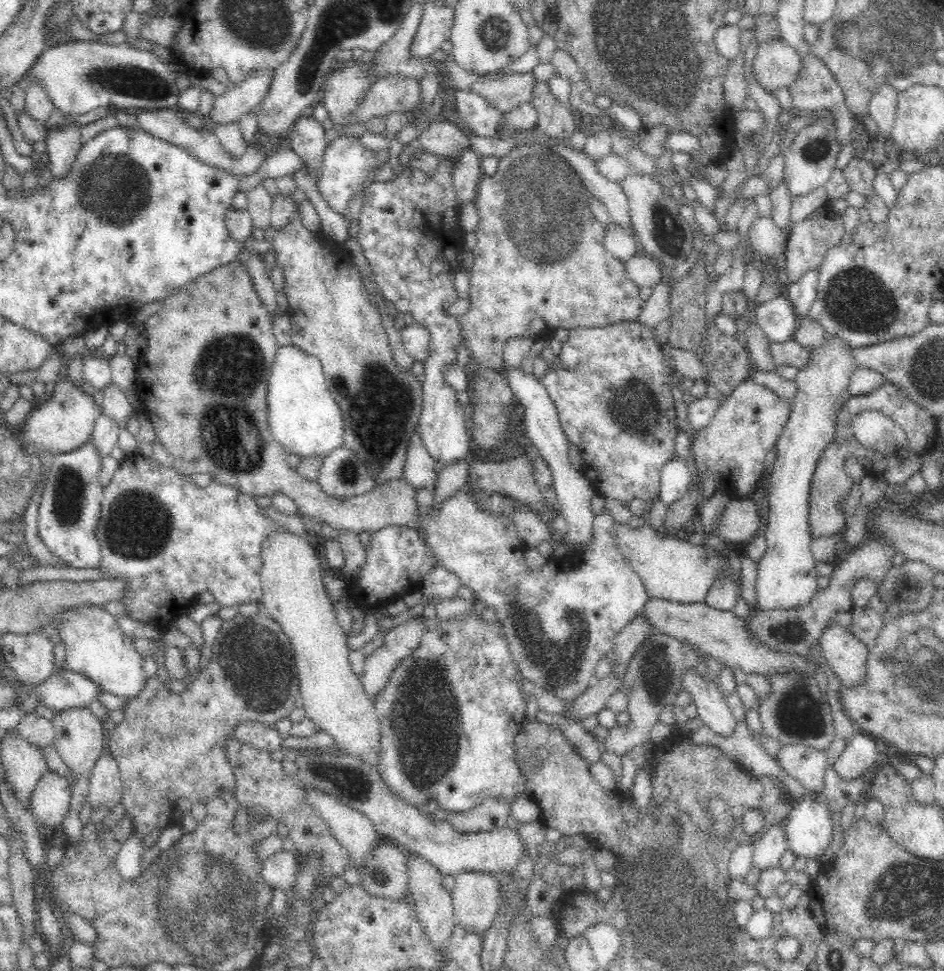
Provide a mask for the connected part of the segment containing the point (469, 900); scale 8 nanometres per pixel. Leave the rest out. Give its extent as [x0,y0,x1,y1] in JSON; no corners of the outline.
[451,871,501,936]

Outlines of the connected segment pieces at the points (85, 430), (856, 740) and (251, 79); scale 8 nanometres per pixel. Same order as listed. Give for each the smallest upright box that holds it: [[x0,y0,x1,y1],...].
[[22,375,103,457],[834,731,885,780],[205,71,272,125]]

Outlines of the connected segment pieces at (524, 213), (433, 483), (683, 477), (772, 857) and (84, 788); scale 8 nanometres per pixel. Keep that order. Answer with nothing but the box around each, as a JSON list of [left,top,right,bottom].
[[460,142,645,373],[403,430,438,492],[659,456,693,507],[752,823,786,874],[51,707,106,812]]

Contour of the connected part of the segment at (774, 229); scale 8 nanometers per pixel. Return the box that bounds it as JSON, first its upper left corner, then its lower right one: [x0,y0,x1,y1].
[749,216,790,262]

